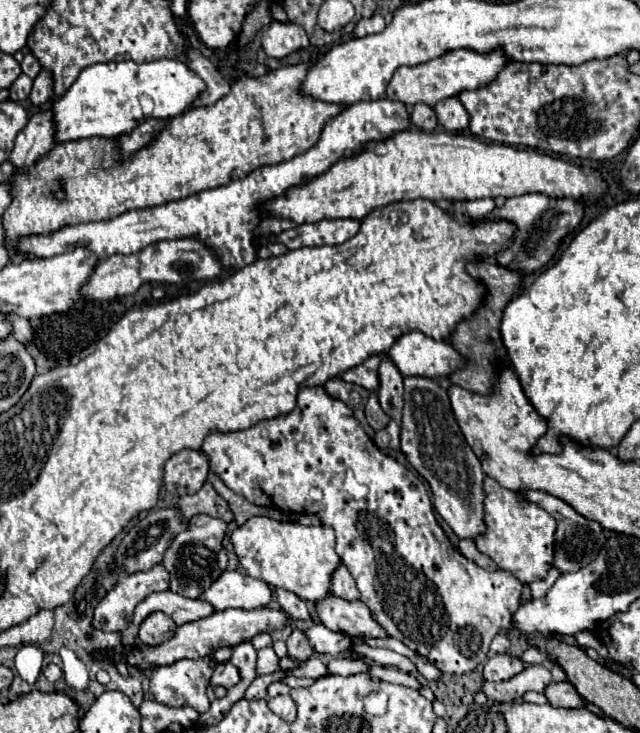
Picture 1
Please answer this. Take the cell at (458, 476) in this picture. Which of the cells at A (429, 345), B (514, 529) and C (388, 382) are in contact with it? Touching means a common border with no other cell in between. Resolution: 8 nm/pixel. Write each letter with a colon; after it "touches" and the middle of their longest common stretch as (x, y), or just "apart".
A: touches (420, 376)
B: touches (483, 508)
C: touches (401, 413)

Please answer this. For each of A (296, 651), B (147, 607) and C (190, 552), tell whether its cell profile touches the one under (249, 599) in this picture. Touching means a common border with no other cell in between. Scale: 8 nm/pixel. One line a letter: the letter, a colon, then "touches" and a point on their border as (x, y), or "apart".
A: apart
B: touches (208, 603)
C: touches (213, 581)

